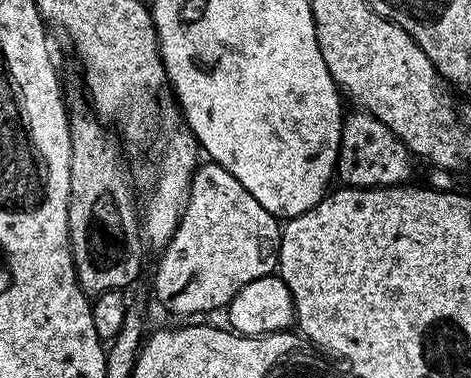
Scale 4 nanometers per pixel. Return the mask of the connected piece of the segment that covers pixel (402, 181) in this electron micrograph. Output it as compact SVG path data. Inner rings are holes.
M353 109L344 116L341 148L337 158L336 178L347 187L400 187L408 184L413 175L413 152L369 111Z

